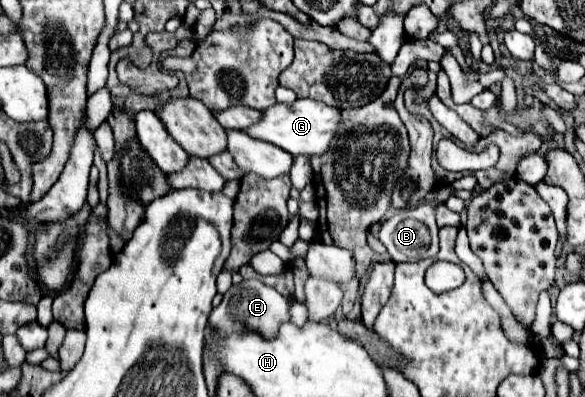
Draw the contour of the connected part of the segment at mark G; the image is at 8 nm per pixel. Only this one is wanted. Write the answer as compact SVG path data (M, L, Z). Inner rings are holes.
M297 99L291 107L283 105L283 103L275 103L273 107L263 111L263 119L255 125L251 125L249 129L245 129L245 133L249 133L255 139L263 139L269 141L277 147L281 147L283 151L291 153L293 157L297 155L319 155L325 153L325 149L329 149L333 133L337 133L341 125L341 115L337 107L329 107L321 101L313 101L313 99Z

